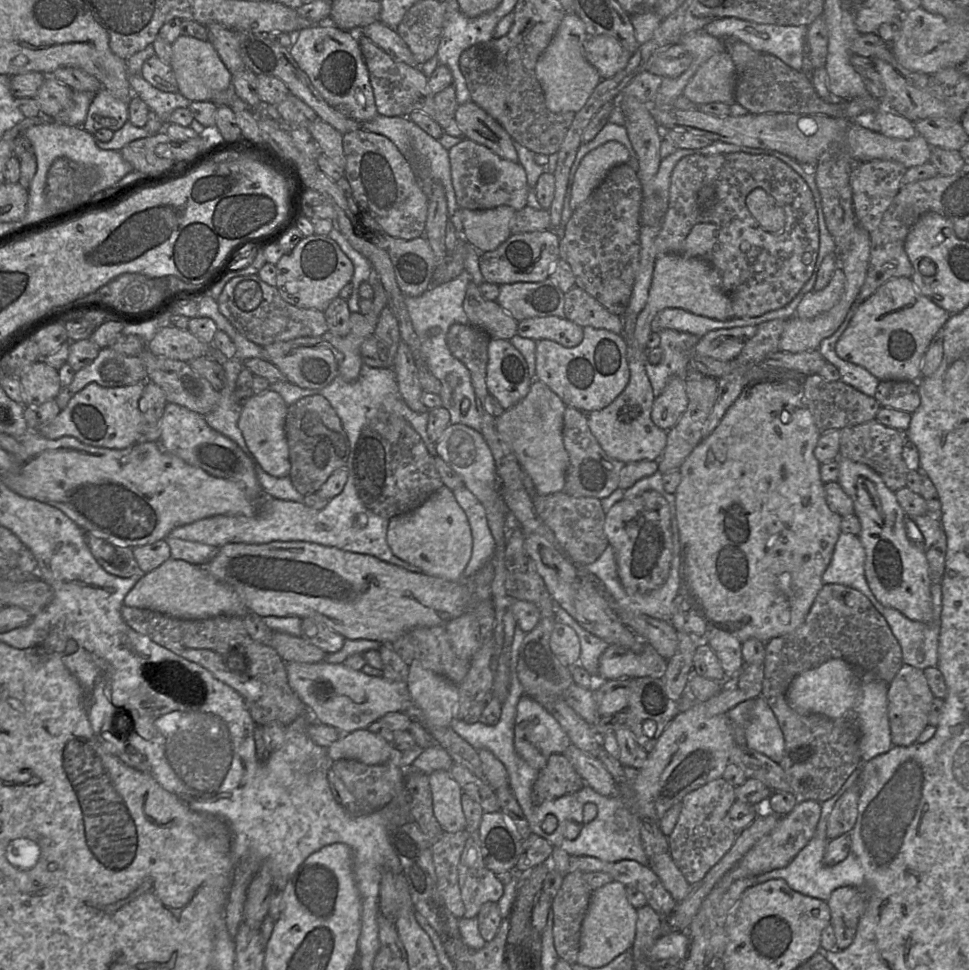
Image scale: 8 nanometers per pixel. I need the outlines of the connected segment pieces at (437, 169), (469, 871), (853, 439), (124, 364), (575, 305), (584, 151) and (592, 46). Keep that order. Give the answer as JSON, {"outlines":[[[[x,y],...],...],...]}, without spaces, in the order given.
{"outlines":[[[[377,115],[372,120],[360,123],[359,128],[367,132],[372,132],[387,137],[414,168],[415,166],[424,167],[427,177],[432,182],[442,185],[447,200],[449,221],[454,224],[458,238],[458,236],[462,234],[462,224],[460,218],[456,214],[453,214],[454,211],[459,209],[459,207],[456,203],[455,191],[451,180],[451,168],[448,150],[444,149],[437,139],[425,133],[408,117],[387,117]]],[[[479,832],[469,834],[463,852],[458,863],[458,884],[461,898],[465,907],[464,918],[474,918],[480,908],[486,902],[496,902],[503,895],[504,885],[497,879],[496,875],[486,868],[479,845]]],[[[876,419],[845,427],[841,430],[839,455],[873,469],[885,486],[895,493],[905,486],[908,470],[902,459],[902,450],[908,441],[906,431],[884,426]]],[[[109,347],[100,348],[93,362],[75,372],[72,382],[60,390],[55,400],[62,410],[89,383],[95,382],[102,387],[122,387],[147,380],[146,367],[138,356],[118,353]]],[[[577,286],[565,293],[564,313],[568,320],[582,327],[591,326],[622,334],[622,317],[608,311]]],[[[608,122],[592,141],[581,144],[569,173],[566,193],[572,192],[574,176],[583,158],[592,150],[595,150],[610,141],[621,143],[628,150],[630,158],[636,157],[636,153],[628,137],[626,128],[623,125],[616,125]]],[[[589,36],[584,44],[587,61],[599,72],[602,79],[612,78],[622,71],[632,57],[620,42],[609,36]]]]}

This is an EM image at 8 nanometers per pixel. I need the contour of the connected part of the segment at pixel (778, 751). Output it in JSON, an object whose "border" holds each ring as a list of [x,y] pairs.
{"border":[[[761,695],[754,699],[754,706],[748,713],[745,738],[748,748],[768,756],[778,764],[782,760],[783,732],[775,714]]]}

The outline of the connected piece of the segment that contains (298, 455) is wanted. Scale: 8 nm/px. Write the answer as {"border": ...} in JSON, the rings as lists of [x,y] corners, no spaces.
{"border":[[[323,396],[305,397],[288,406],[285,434],[289,450],[290,479],[303,496],[315,493],[337,469],[347,465],[348,436],[340,417]]]}

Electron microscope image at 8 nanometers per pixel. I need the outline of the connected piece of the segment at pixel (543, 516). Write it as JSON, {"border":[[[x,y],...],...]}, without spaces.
{"border":[[[564,491],[547,495],[535,494],[532,503],[540,519],[553,531],[563,553],[575,564],[595,562],[609,546],[604,533],[606,513],[601,502],[593,497],[573,497]]]}

